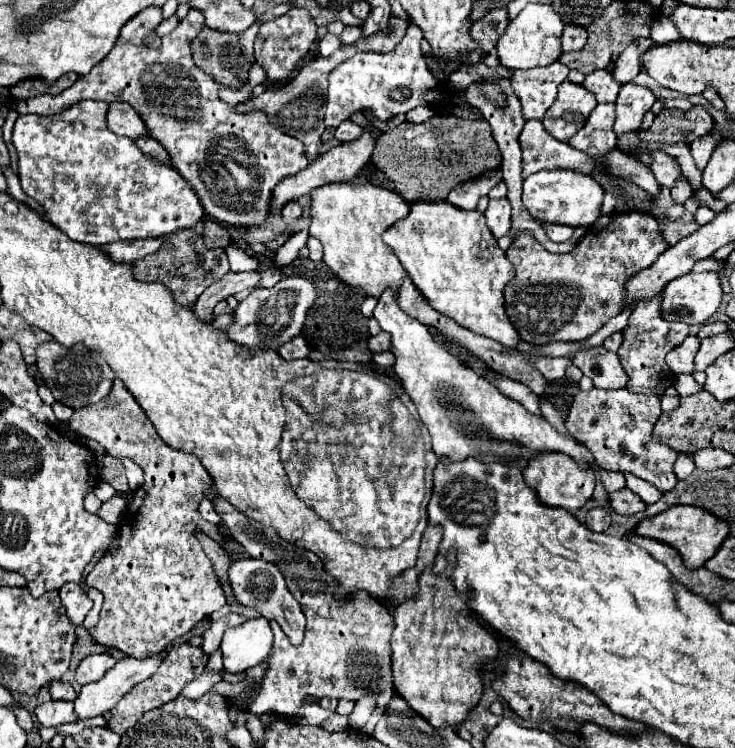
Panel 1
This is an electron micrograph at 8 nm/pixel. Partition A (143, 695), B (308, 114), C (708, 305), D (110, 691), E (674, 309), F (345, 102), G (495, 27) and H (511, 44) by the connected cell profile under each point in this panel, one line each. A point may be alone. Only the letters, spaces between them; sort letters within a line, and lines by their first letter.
A
B
C E
D
F
G
H

